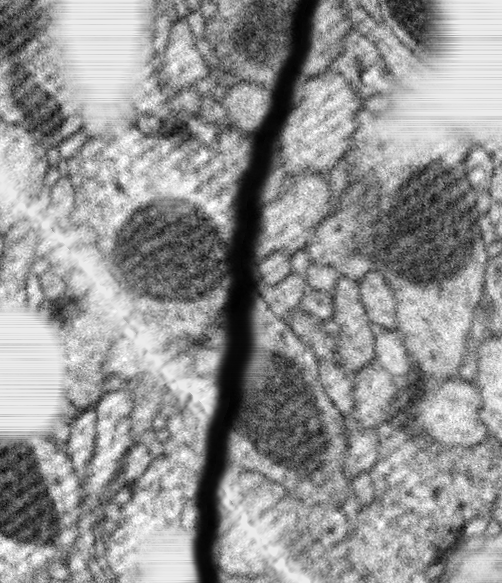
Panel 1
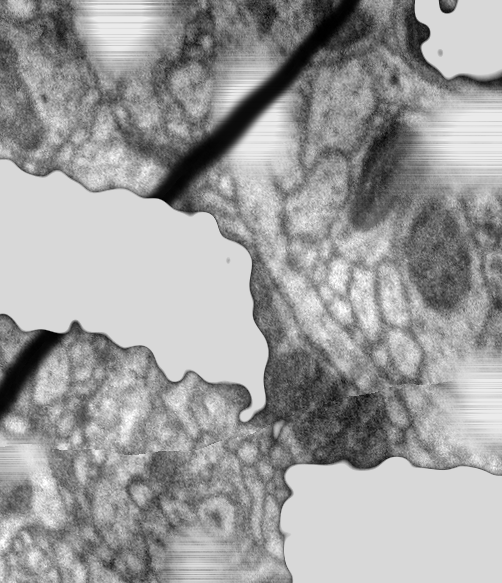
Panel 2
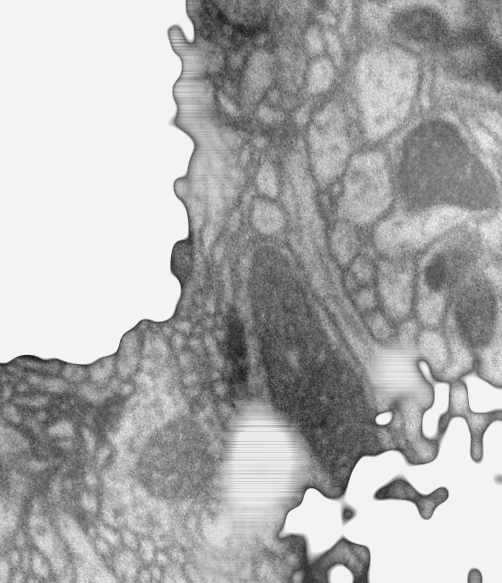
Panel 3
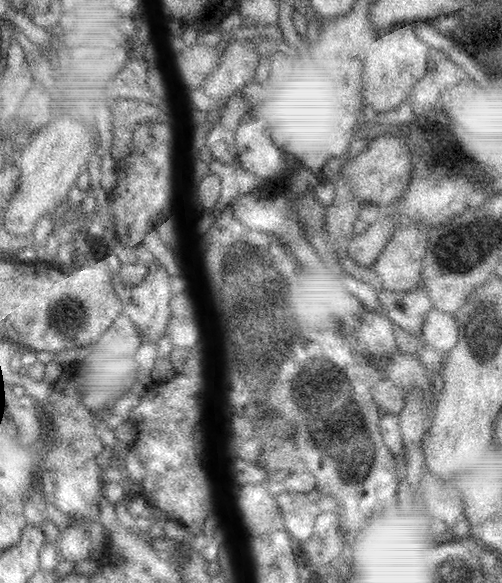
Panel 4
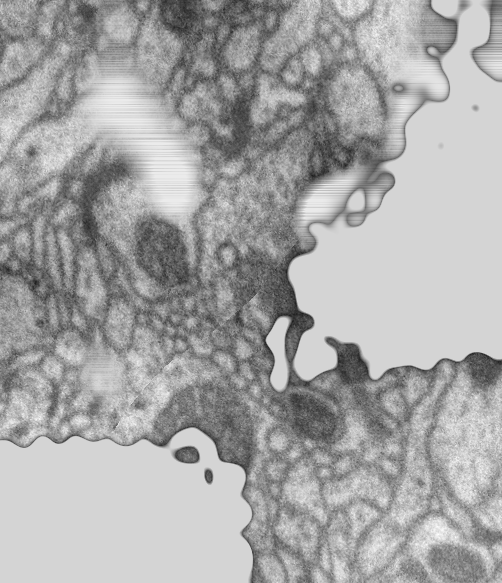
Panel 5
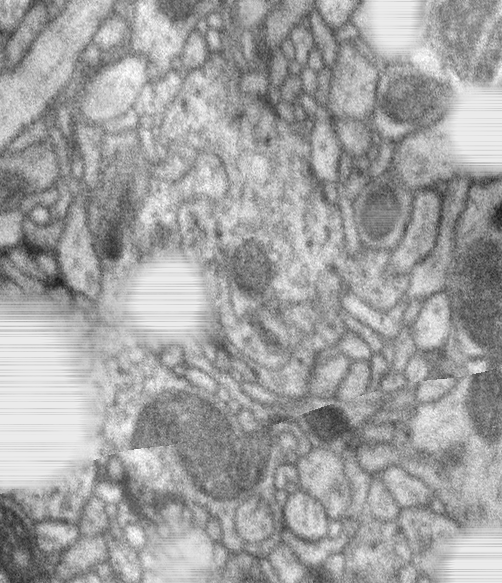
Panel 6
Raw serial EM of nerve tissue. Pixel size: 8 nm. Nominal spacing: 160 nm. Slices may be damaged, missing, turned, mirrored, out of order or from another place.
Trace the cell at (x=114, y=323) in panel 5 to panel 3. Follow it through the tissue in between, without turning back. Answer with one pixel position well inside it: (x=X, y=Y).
(x=128, y=342)

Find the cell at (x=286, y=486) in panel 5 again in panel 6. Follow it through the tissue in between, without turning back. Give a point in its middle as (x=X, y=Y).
(x=321, y=474)

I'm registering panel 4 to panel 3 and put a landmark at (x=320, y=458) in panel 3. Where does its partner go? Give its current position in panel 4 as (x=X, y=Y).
(x=302, y=454)

